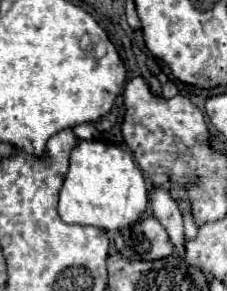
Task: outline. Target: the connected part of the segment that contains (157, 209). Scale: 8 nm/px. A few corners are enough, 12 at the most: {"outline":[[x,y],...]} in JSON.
{"outline":[[152,189],[154,217],[178,257],[186,255],[184,219],[166,189]]}

